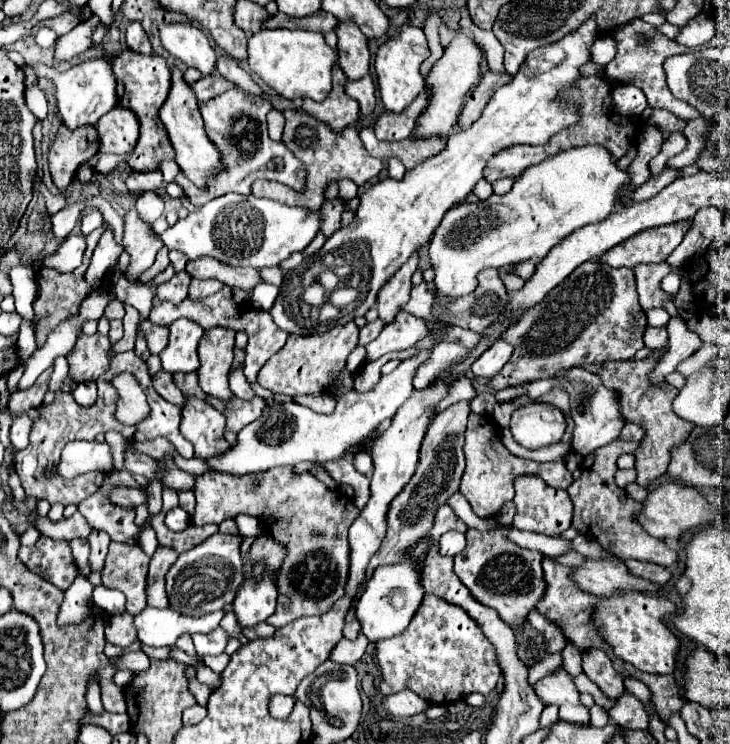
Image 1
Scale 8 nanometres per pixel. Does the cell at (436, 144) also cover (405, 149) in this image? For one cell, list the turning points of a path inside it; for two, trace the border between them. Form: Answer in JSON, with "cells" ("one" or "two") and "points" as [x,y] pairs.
{"cells":"one","points":[[420,145]]}

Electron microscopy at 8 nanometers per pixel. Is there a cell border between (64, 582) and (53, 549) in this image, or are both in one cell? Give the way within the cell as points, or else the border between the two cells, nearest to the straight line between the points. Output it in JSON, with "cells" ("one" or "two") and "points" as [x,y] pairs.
{"cells":"one","points":[[53,568]]}

